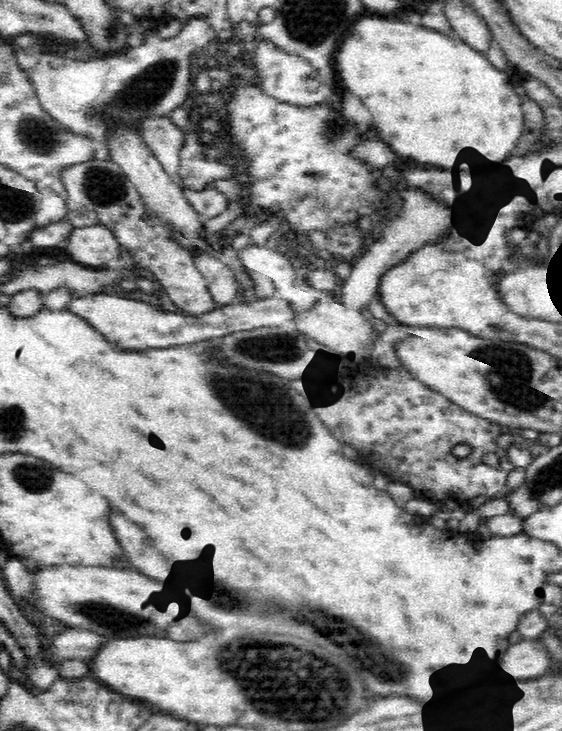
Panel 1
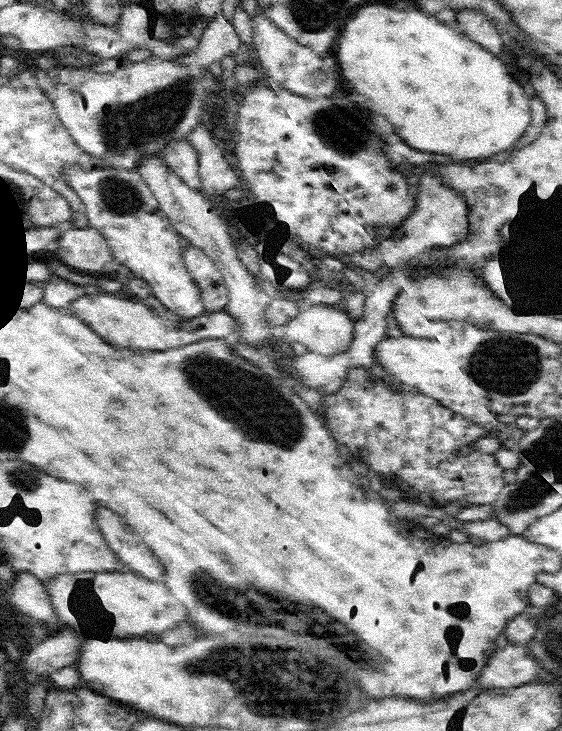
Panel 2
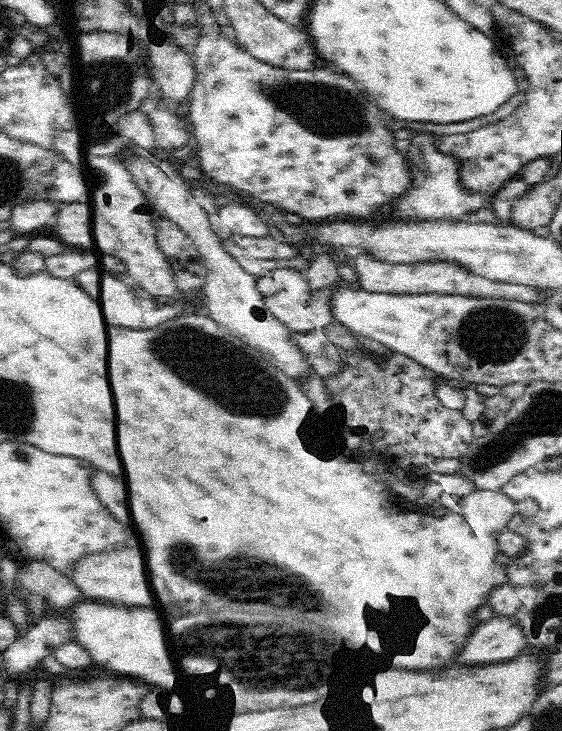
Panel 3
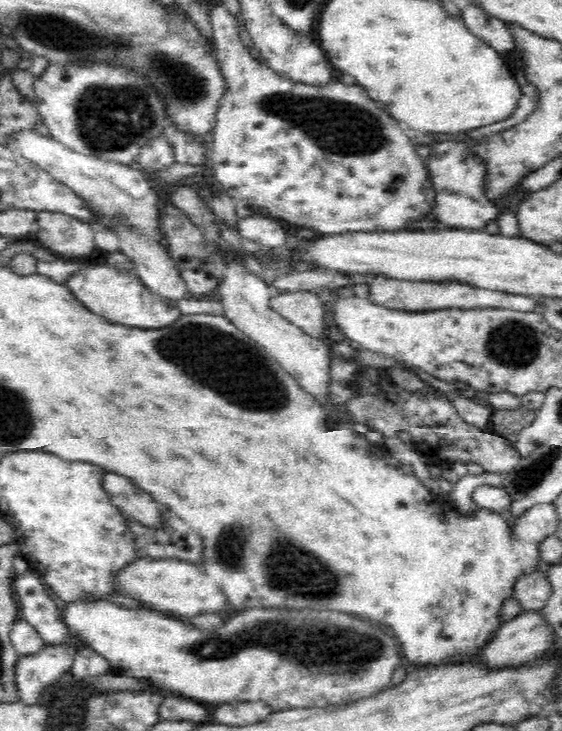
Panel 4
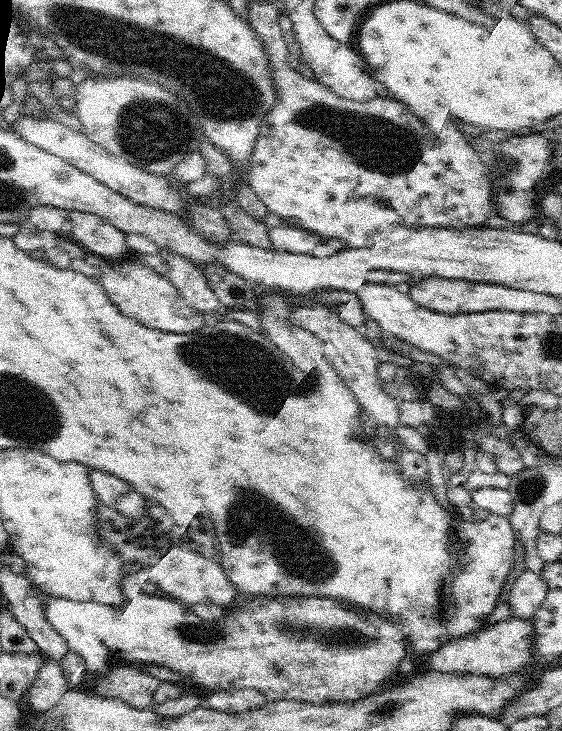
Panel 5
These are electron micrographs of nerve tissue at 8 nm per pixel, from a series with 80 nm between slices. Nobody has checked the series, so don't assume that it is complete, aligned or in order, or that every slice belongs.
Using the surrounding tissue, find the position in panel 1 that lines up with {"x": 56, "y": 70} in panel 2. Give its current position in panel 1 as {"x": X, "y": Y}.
{"x": 36, "y": 56}

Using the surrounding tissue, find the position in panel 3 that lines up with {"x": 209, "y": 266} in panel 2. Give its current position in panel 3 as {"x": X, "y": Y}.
{"x": 184, "y": 246}

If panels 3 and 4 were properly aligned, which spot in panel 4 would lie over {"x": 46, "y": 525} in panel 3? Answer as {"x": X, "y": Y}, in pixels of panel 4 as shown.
{"x": 67, "y": 534}

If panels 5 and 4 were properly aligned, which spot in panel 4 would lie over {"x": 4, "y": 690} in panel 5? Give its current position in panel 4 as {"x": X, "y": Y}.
{"x": 20, "y": 690}

